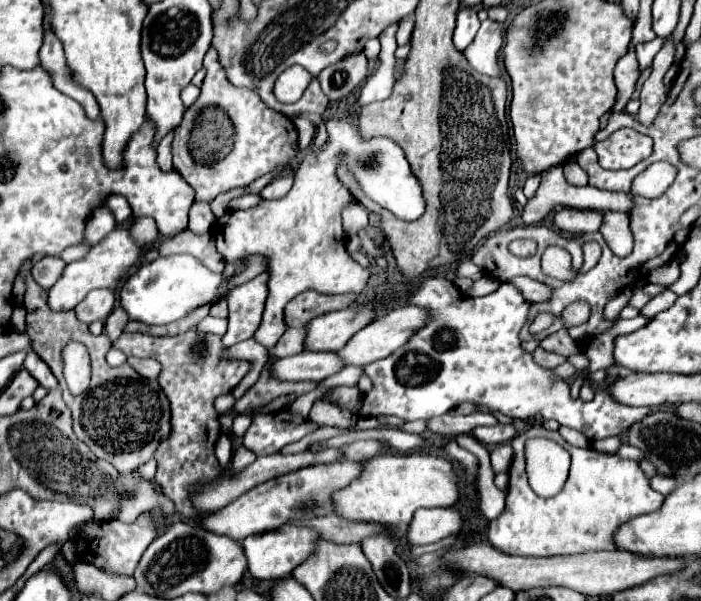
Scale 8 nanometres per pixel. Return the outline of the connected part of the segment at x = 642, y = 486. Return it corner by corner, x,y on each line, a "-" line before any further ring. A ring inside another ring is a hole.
541,425
517,433
513,441
515,447
513,463
509,469
509,489
505,497
503,513
489,521
487,537
491,545
509,555
527,557
553,557
553,555
577,555
587,551
617,549
613,535
621,523
631,521
641,513
655,511
663,505
663,495
651,489
649,477
639,467
639,461
623,459
619,455
599,453
595,449
579,449
563,441
557,431
547,431
-
529,437
545,437
557,441
571,455
571,473
565,489
549,499
539,499
529,487
525,470
525,441

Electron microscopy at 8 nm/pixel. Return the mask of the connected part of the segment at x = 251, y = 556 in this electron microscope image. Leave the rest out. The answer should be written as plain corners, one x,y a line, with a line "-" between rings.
281,525
279,531
269,531
261,535
251,535
243,541
243,549
249,561
249,571
257,579
271,579
277,581
281,577
289,577
297,565
301,565
305,559
309,559
315,553
319,533
309,527
297,527
297,525

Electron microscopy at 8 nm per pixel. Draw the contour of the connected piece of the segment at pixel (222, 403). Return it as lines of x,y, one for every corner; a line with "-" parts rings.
229,393
229,395
223,395
223,397
217,397
217,401
215,401
215,409
217,409
221,415
235,415
233,405
235,405
235,399
233,399
231,393

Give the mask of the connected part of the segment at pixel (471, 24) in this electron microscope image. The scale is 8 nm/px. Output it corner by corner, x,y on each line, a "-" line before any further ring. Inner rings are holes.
461,7
457,13
457,27
453,35
453,43
459,51
465,51
473,37
479,31
479,19
477,19
477,9
475,7

